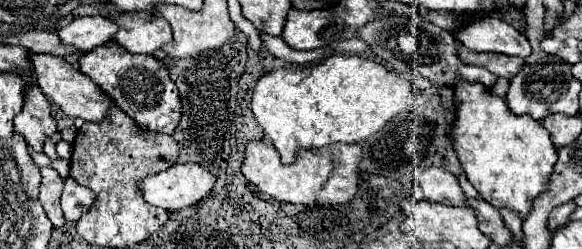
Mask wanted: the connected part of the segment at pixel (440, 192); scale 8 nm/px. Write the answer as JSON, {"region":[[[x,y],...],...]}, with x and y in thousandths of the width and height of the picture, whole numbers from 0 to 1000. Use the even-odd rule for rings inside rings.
{"region":[[[730,675],[713,699],[713,723],[734,803],[765,827],[802,827],[799,779],[775,691],[761,675]]]}

